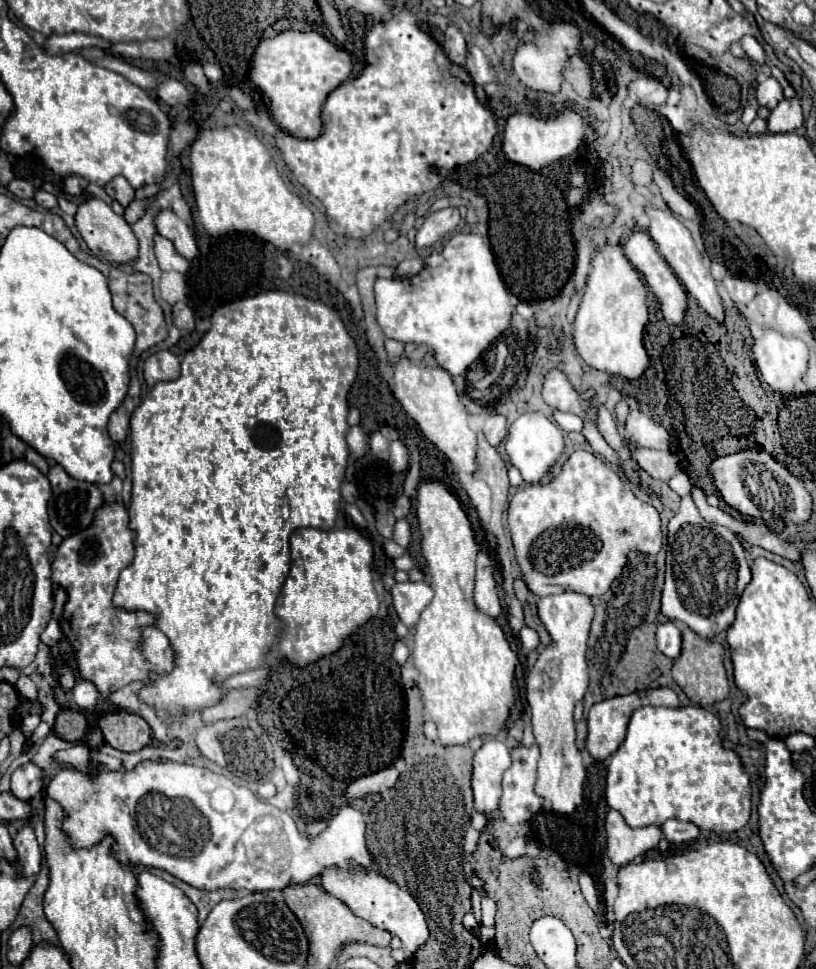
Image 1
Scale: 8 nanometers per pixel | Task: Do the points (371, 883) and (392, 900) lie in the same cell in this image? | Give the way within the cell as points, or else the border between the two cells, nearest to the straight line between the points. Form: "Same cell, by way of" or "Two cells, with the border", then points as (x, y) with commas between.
Same cell, by way of (382, 895)

